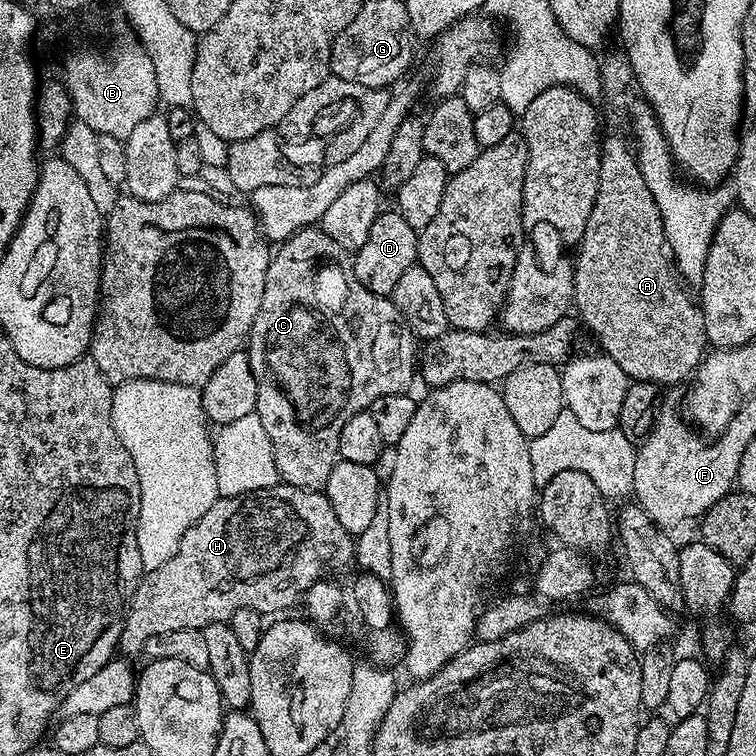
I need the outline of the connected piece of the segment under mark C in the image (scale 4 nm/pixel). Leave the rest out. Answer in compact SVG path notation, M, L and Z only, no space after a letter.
M318 226L304 228L294 233L275 249L268 269L266 270L266 290L262 294L262 306L258 310L258 318L254 318L252 332L246 341L248 361L252 373L258 377L258 398L256 399L256 415L262 418L262 426L266 426L266 434L270 434L270 446L274 446L274 462L278 466L278 474L283 483L299 488L308 488L311 492L319 492L330 478L330 470L334 470L336 461L340 459L338 450L338 434L342 434L342 426L354 418L354 414L371 409L374 398L382 398L382 394L398 394L411 389L412 379L418 376L418 338L402 318L402 314L393 306L386 296L376 296L358 278L352 269L353 257L334 238L330 238Z

